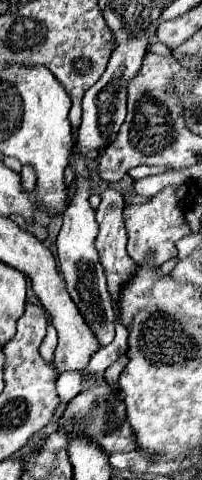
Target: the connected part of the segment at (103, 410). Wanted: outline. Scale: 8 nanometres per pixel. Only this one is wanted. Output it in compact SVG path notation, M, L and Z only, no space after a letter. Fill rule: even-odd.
M97 376L95 386L89 390L83 390L81 394L77 394L65 414L63 420L59 422L59 428L63 432L75 432L75 434L87 434L87 438L99 442L99 446L103 446L103 450L107 450L107 454L113 452L127 452L135 448L135 440L133 440L133 430L129 426L127 420L127 412L125 412L125 404L121 394L117 394L105 380L103 376Z

